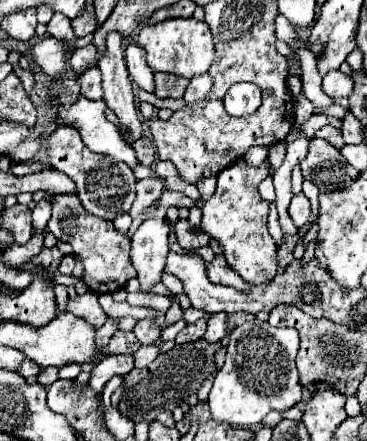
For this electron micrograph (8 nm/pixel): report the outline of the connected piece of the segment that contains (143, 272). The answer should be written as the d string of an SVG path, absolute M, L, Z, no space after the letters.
M162 190L160 198L156 200L156 208L150 212L150 216L140 224L140 228L134 232L132 236L132 252L130 252L130 260L132 260L132 266L136 268L138 272L138 280L142 284L142 292L152 292L152 284L160 282L160 274L164 272L164 258L168 254L168 232L170 228L164 224L166 220L166 208L170 206L184 206L184 208L190 208L194 206L196 202L190 200L188 196L184 194L178 194L178 192L170 192L170 190Z

